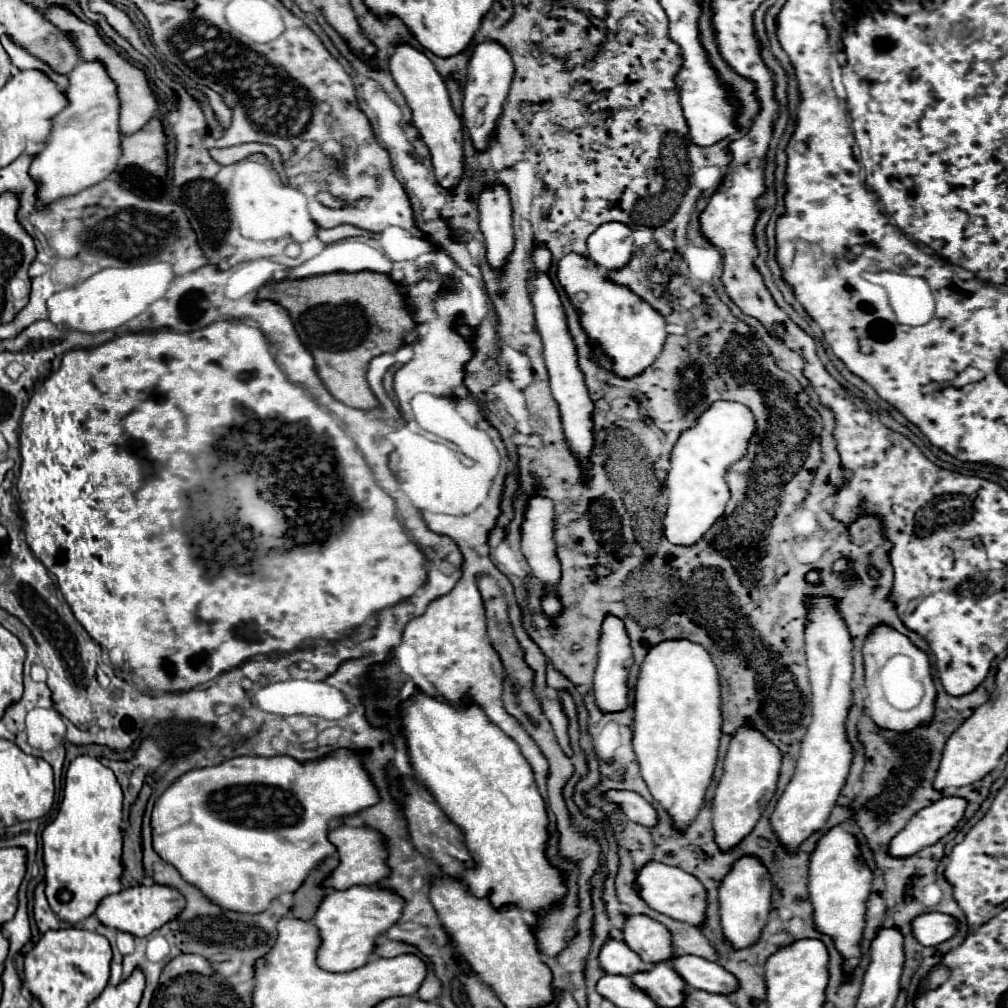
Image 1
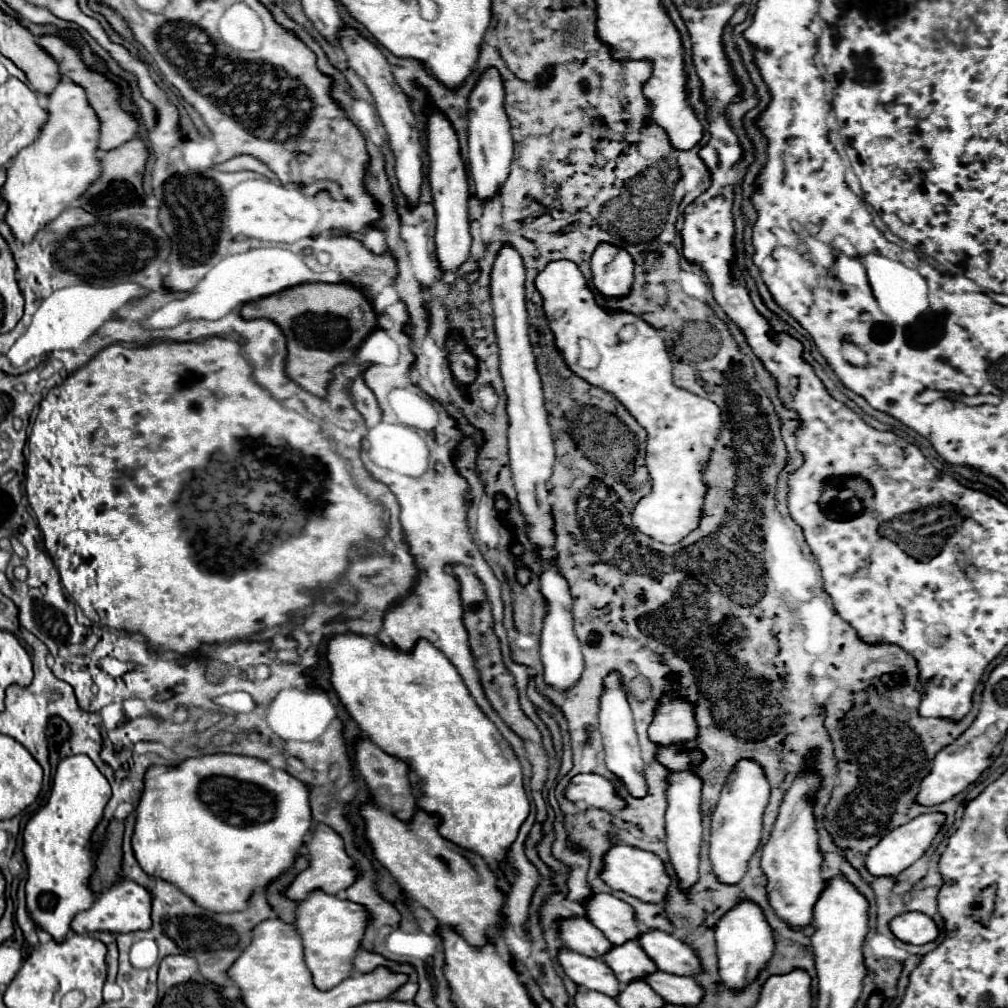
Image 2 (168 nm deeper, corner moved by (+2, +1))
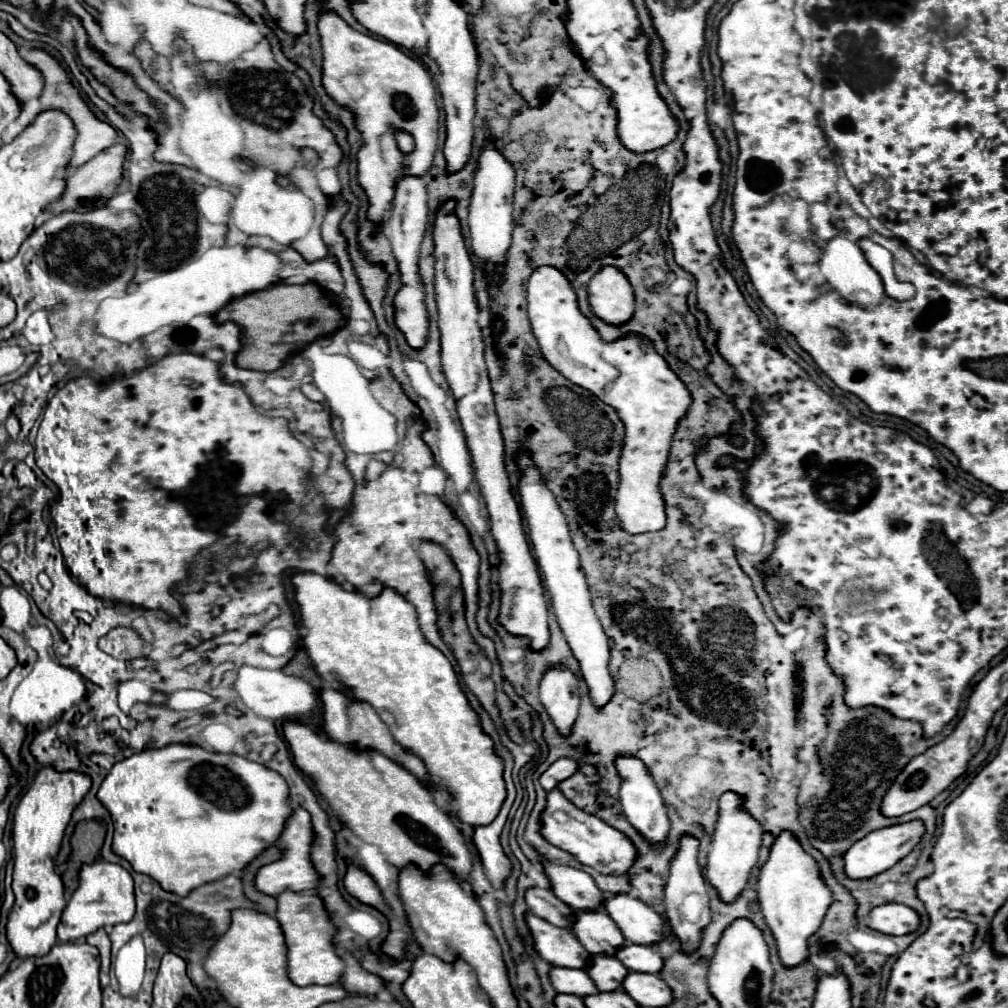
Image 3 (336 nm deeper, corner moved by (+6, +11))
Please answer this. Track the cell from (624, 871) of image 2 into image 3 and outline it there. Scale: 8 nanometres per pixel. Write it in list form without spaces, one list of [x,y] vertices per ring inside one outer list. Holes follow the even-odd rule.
[[[558,788],[546,794],[546,808],[540,814],[540,836],[552,846],[570,852],[578,862],[592,866],[602,874],[626,874],[632,866],[632,860],[636,860],[636,848],[632,848],[632,842],[622,832],[608,826],[596,816],[588,816],[586,812],[572,808],[572,804],[564,800],[564,794]]]

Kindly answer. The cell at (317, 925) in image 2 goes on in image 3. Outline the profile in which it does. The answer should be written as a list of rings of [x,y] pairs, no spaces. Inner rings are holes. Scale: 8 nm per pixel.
[[[282,892],[276,896],[276,920],[284,932],[286,942],[286,972],[288,978],[296,986],[310,986],[310,984],[336,984],[342,978],[344,962],[336,956],[332,938],[334,926],[330,920],[320,916],[320,900],[312,892]]]

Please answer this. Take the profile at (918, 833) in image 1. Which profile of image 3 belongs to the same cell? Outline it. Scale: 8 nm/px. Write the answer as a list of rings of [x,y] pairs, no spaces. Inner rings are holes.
[[[918,820],[870,832],[868,836],[864,836],[864,840],[858,840],[856,844],[852,844],[846,850],[846,854],[844,854],[846,876],[852,878],[852,880],[866,880],[866,878],[872,878],[872,876],[892,868],[898,860],[902,860],[906,854],[912,852],[912,848],[920,842],[922,834],[924,834],[924,824],[918,822]]]

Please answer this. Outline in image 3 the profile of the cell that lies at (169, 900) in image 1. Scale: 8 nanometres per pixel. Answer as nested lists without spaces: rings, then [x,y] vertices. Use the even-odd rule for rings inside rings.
[[[98,858],[92,864],[84,864],[78,872],[78,888],[74,890],[72,898],[68,900],[62,912],[62,920],[58,924],[58,940],[78,942],[84,940],[88,934],[94,934],[98,928],[128,922],[132,920],[134,908],[136,904],[134,904],[132,876],[122,866]]]

